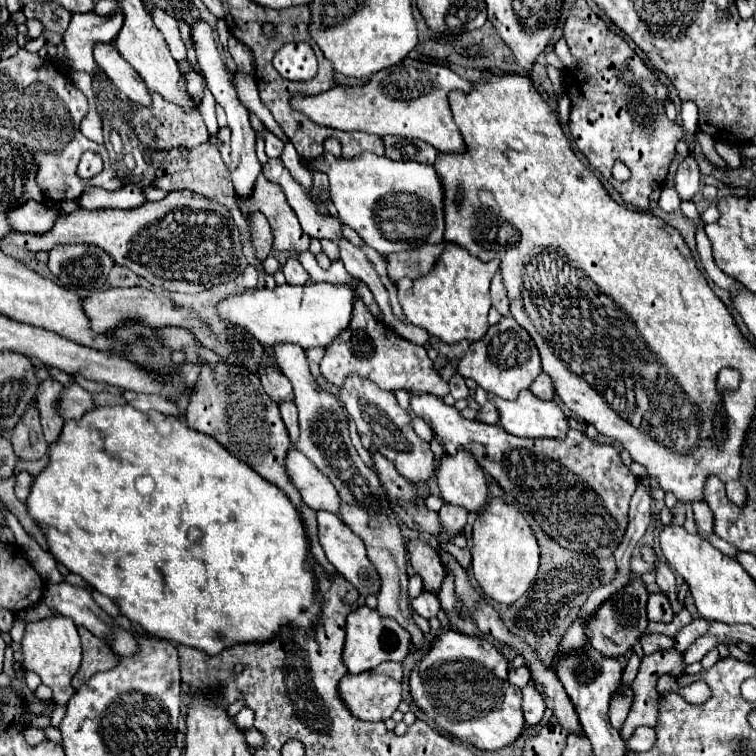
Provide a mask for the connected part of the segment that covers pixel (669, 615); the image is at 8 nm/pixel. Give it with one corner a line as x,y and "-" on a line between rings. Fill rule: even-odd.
651,593
649,595
647,611
649,611
649,621
669,623
673,619
673,615
675,615
673,609
671,609
671,603
667,601
667,597
663,593

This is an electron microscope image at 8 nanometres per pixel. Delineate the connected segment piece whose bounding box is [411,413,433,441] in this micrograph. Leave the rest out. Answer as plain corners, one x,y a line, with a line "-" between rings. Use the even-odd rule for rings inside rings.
411,413
411,425
413,425
415,433
419,435
421,439
425,439
425,441
431,441
431,439
433,439
431,427
429,427
425,421
421,421
421,417
415,417
415,413

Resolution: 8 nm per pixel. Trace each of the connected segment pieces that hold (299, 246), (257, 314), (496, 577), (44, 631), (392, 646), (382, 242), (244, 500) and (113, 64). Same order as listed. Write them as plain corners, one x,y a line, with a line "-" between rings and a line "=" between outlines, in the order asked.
263,175
257,177
251,197
235,197
241,215
247,219
253,211
261,211
273,231
275,251
299,253
309,247
309,237
303,233
293,209
287,205
279,185
273,185
=
307,283
303,287
281,285
275,289
249,289
241,295
225,295
217,303
217,317
229,327
241,327
265,349
279,343
295,343
303,349
329,345
351,321
355,291
347,285
=
491,499
479,513
473,525
471,553
473,577
477,579
483,593
501,605
513,605
529,589
537,575
539,547
533,531
527,525
525,515
517,507
507,505
501,499
=
63,615
27,623
21,639
21,653
23,653
21,661
23,669
33,671
41,677
41,683
45,683
53,691
53,703
61,707
67,705
69,697
75,693
75,689
71,687
71,677
75,675
81,663
81,641
75,623
=
363,605
349,613
347,617
347,639
343,649
343,661
349,669
349,673
363,673
375,669
379,663
385,661
403,661
409,653
409,635
407,629
399,627
397,621
391,621
391,617
379,617
375,609
=
323,153
313,161
313,167
327,173
331,183
331,201
337,207
341,221
355,229
359,237
381,255
413,249
413,243
415,247
443,243
443,191
439,177
431,165
415,161
391,161
383,155
379,157
373,153
361,153
351,161
347,161
345,157
335,157
331,153
=
131,405
115,407
95,407
87,411
81,419
65,421
59,441
49,445
49,463
33,479
31,493
25,501
29,515
41,527
49,553
55,561
63,563
69,573
81,575
91,587
107,595
131,623
139,623
151,637
165,639
177,645
187,645
215,655
235,643
267,641
279,633
287,623
293,623
303,629
311,629
319,619
319,597
315,595
313,571
307,563
307,539
299,513
293,509
291,501
275,487
263,481
255,471
251,471
243,461
227,453
213,437
193,431
179,417
163,413
143,413
=
95,43
93,55
97,65
113,81
113,85
121,93
125,93
133,103
141,103
141,105
151,103
147,85
143,85
143,79
139,77
139,73
135,73
135,69
119,55
113,43

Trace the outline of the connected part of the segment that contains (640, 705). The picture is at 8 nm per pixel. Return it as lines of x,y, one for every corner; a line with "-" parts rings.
645,655
639,667
639,673
633,681
633,705
627,715
625,725
621,727
621,737
627,743
633,731
639,725
655,725
657,723
657,677
661,675
661,663
655,663
655,655

